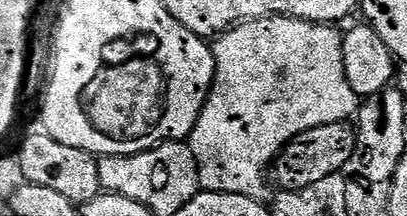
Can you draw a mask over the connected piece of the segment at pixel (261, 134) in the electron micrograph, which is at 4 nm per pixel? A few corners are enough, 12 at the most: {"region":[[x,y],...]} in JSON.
{"region":[[334,24],[221,35],[196,134],[223,191],[308,128],[359,113]]}

